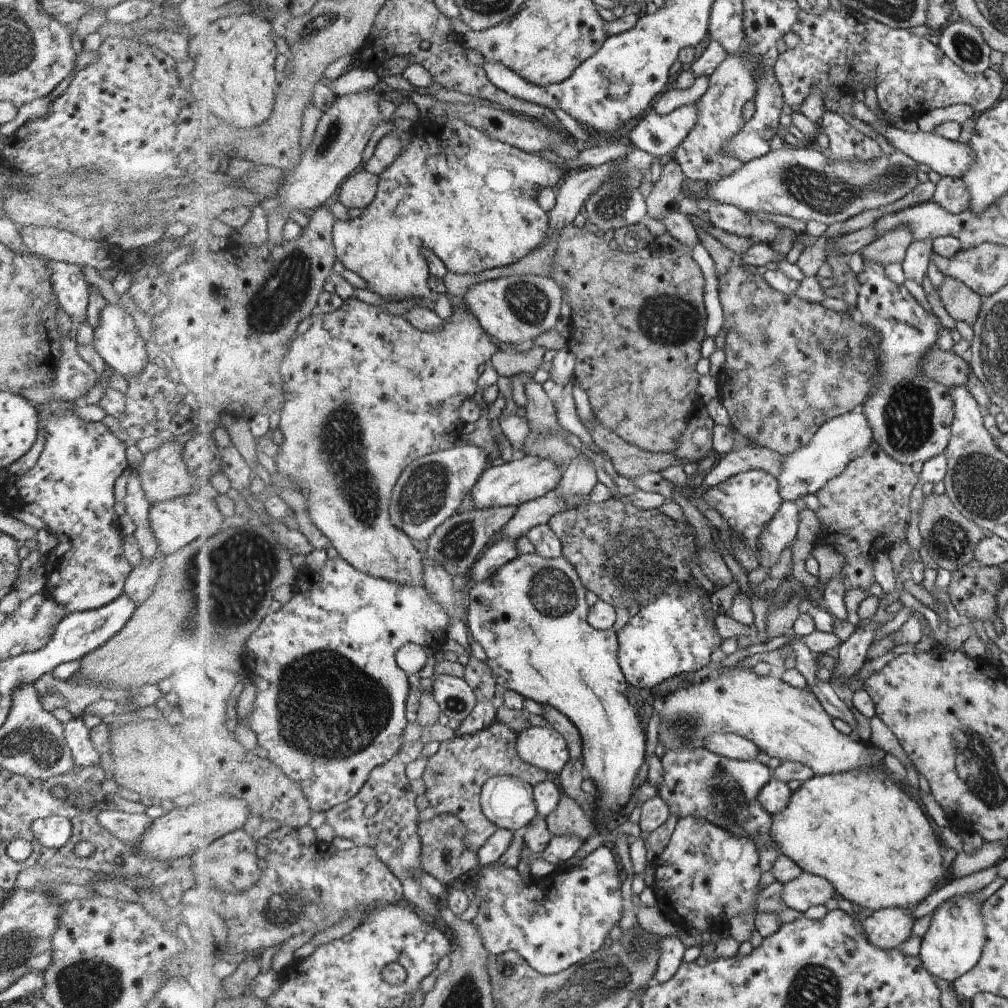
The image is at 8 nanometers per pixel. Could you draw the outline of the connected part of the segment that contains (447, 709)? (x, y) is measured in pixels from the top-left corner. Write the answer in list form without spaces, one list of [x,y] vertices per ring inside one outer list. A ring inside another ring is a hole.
[[[435,674],[432,678],[432,694],[441,710],[442,718],[465,720],[478,702],[471,685],[464,678],[449,674]]]

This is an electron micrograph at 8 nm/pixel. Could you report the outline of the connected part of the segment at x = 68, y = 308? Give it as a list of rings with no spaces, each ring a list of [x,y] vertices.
[[[45,259],[45,262],[50,270],[50,285],[57,306],[69,315],[73,327],[76,327],[85,320],[88,296],[88,284],[83,278],[80,266],[53,259]]]

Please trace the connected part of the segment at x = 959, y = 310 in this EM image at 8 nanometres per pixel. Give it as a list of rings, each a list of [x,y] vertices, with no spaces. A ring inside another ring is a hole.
[[[945,277],[938,294],[948,314],[955,321],[965,321],[971,326],[976,322],[982,311],[983,297],[969,288],[963,281],[953,277]]]

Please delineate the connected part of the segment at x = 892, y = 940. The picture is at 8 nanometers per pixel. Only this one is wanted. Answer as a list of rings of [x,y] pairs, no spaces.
[[[886,908],[873,913],[863,924],[868,939],[882,949],[895,949],[910,939],[914,932],[913,910]]]

